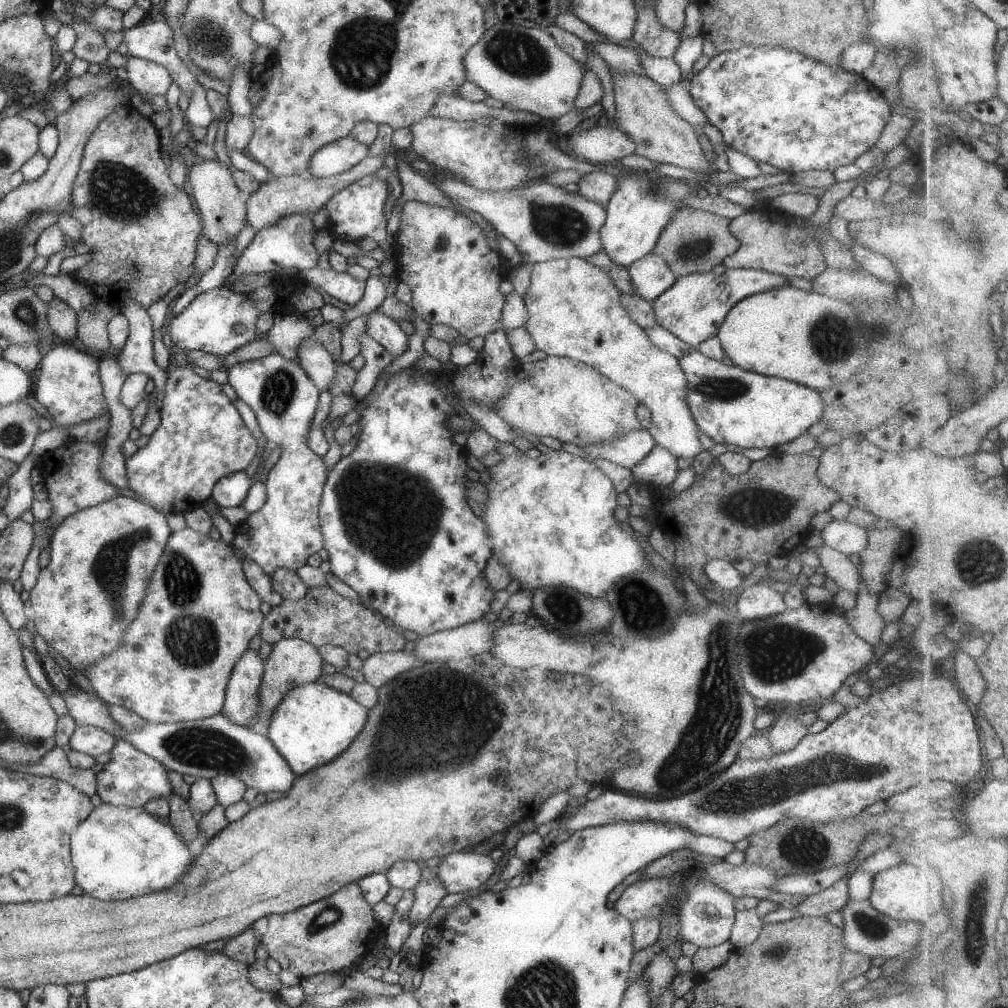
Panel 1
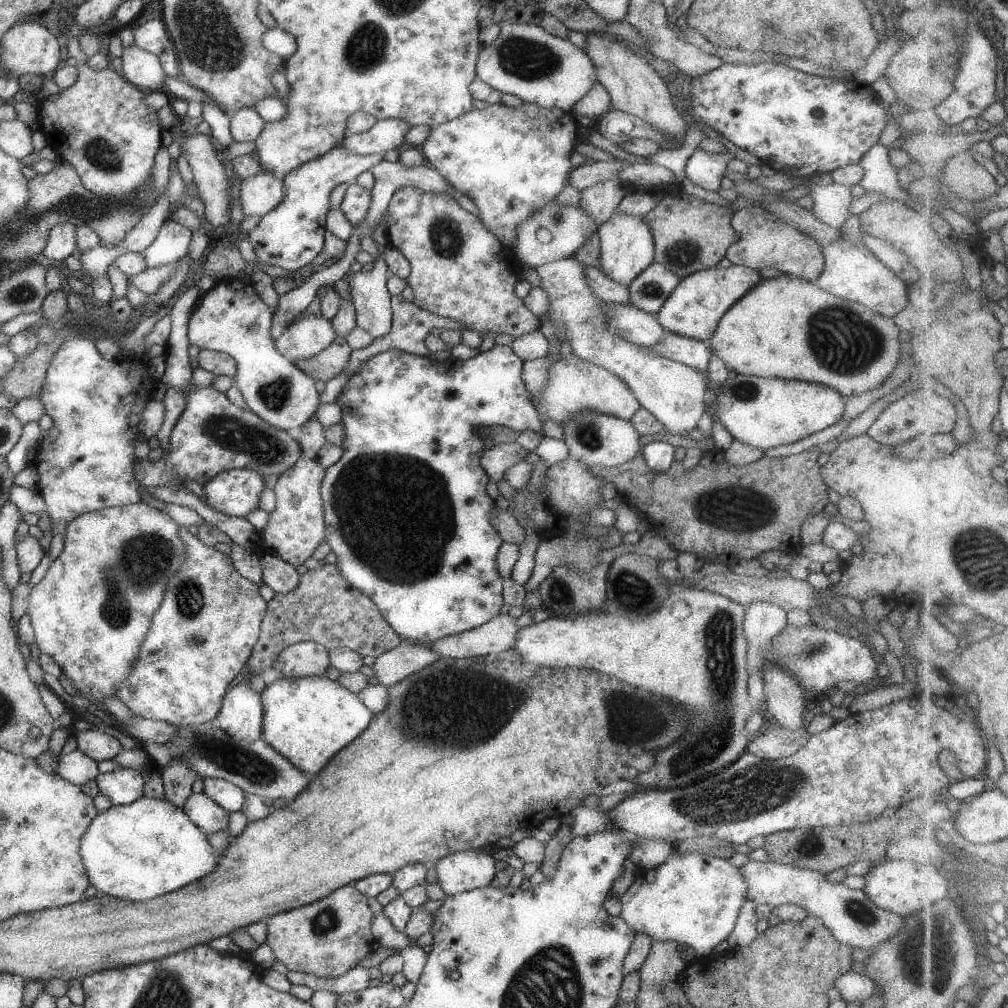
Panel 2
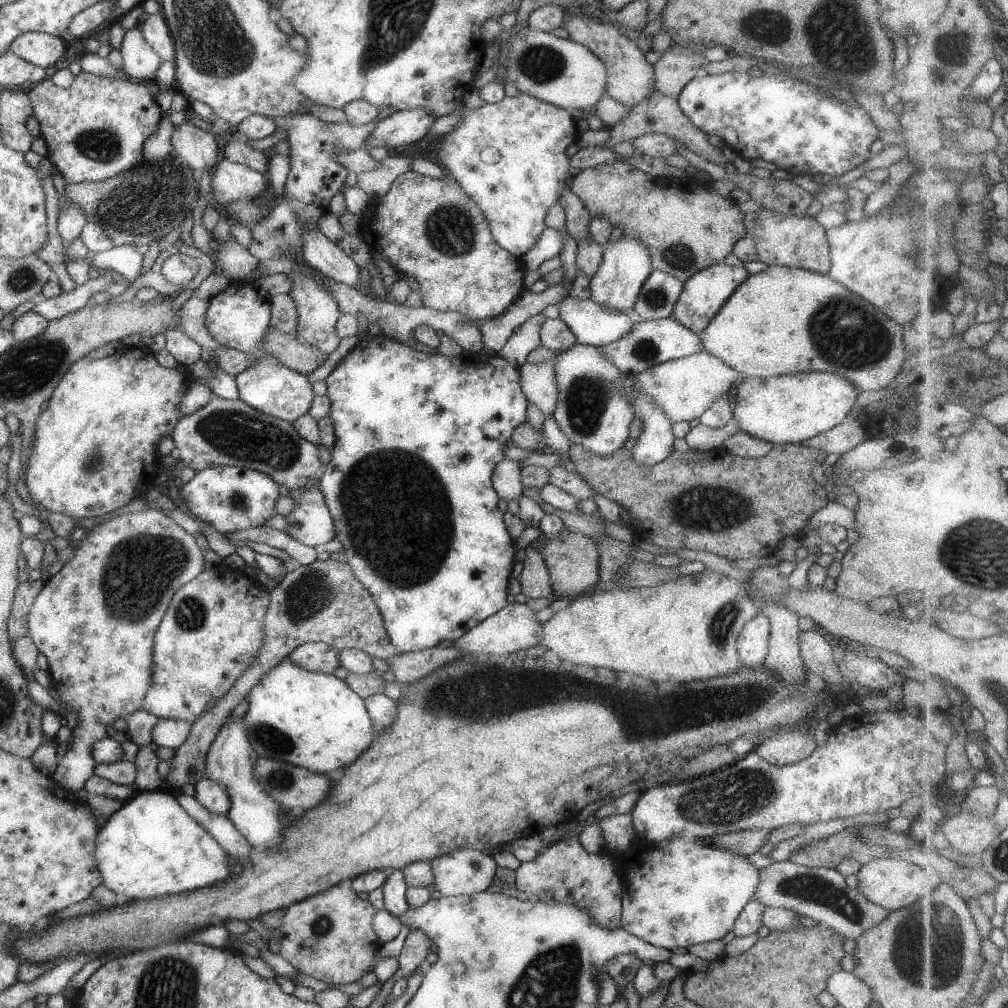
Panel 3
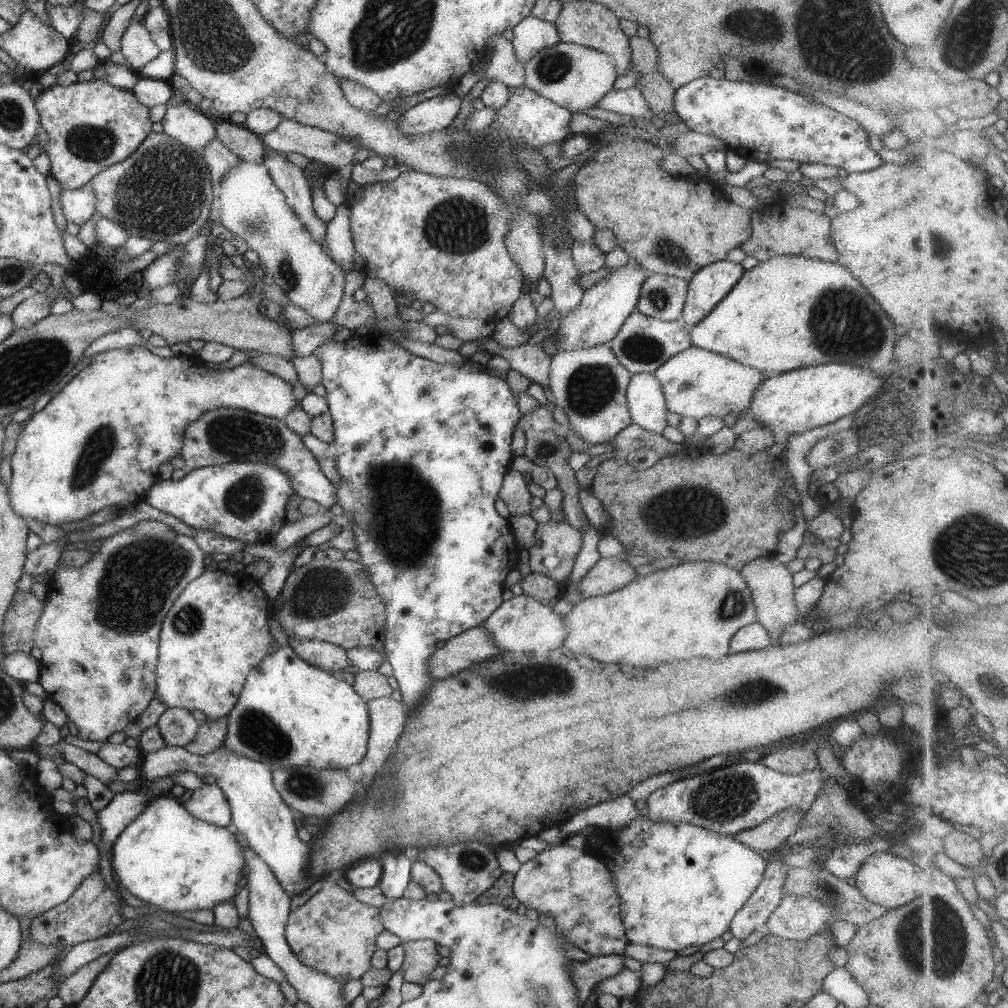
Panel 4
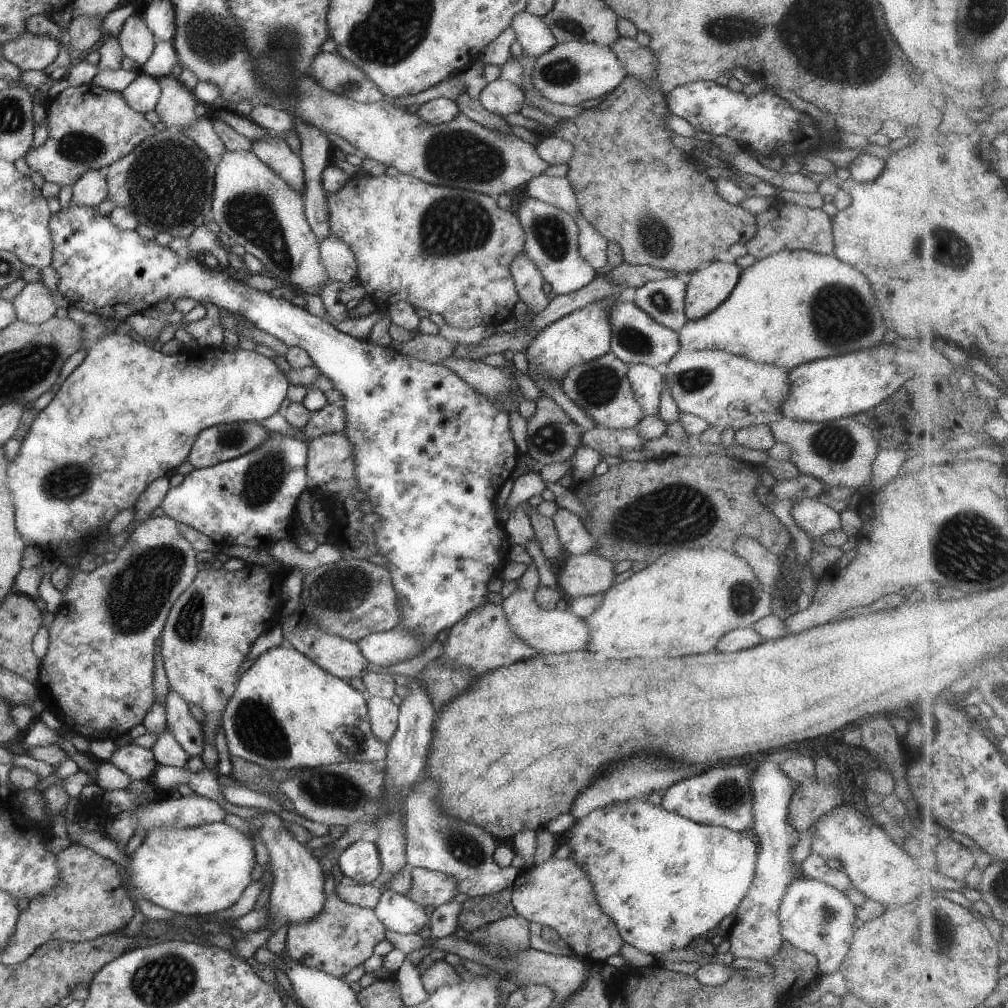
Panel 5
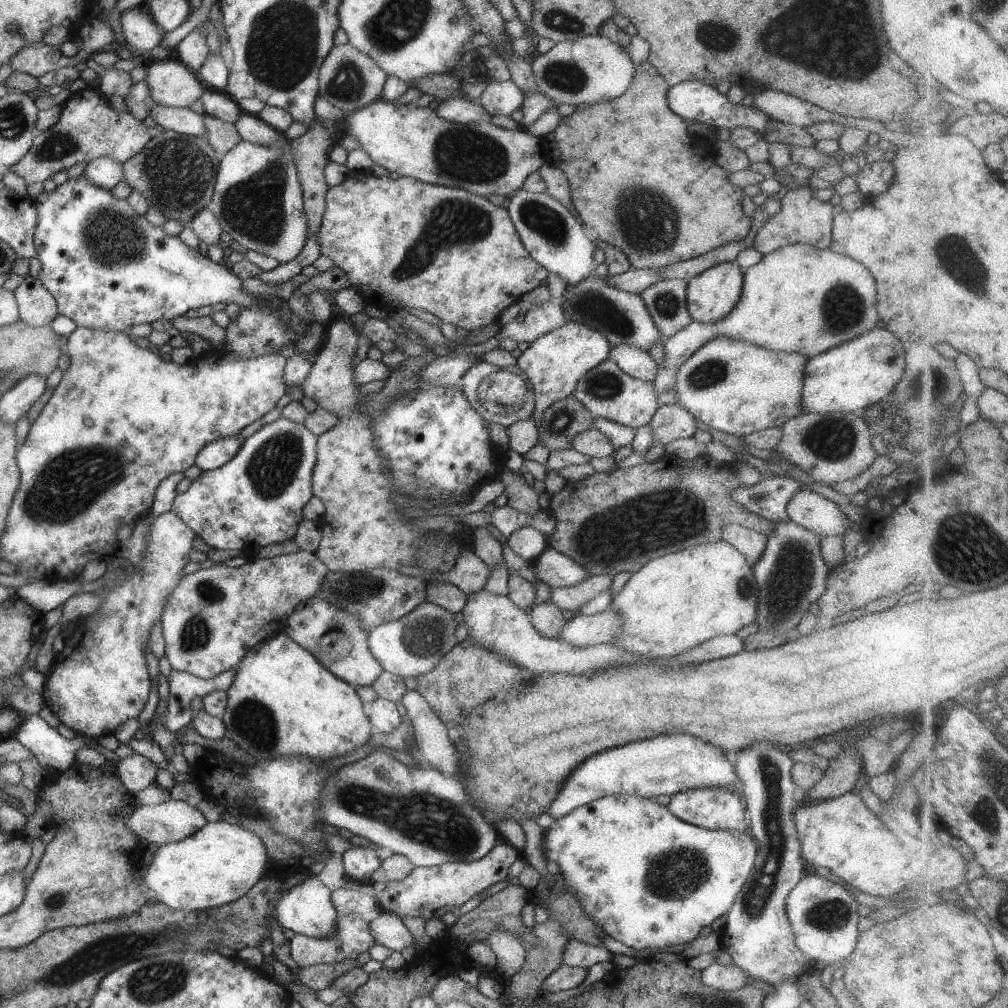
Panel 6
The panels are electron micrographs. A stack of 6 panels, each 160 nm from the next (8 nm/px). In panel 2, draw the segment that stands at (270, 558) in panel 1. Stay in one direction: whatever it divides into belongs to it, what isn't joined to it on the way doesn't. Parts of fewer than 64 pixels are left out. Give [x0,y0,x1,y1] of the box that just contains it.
[186,278,325,568]

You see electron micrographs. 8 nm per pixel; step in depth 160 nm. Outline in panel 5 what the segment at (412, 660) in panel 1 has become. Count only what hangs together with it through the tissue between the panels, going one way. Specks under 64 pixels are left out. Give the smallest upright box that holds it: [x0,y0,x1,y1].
[439,601,539,676]

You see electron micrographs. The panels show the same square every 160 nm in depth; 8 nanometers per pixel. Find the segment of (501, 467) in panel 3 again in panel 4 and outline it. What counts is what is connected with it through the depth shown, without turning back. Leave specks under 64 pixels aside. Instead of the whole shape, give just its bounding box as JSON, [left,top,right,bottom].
[498,470,530,516]

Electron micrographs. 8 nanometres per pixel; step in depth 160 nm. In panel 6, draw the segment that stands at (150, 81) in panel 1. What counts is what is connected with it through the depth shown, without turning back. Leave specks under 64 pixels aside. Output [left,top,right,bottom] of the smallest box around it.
[119,6,163,50]

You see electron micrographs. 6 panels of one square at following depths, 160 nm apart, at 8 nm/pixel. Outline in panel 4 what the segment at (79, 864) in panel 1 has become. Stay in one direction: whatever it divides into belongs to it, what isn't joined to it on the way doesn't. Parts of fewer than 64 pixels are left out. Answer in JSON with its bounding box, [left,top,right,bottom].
[110,794,244,913]

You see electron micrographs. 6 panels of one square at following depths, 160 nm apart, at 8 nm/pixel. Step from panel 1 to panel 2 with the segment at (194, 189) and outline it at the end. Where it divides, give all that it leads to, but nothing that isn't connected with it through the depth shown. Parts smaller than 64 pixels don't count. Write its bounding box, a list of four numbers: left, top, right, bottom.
[181,133,230,228]

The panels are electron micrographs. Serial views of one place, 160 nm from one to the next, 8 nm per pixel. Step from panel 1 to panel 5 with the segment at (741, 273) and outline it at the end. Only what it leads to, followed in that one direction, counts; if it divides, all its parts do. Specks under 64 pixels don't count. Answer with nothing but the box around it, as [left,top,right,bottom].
[684,261,740,320]

